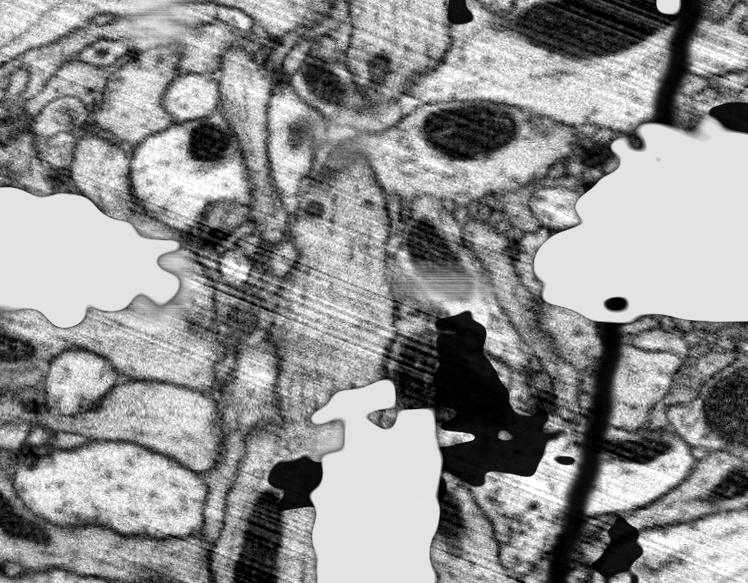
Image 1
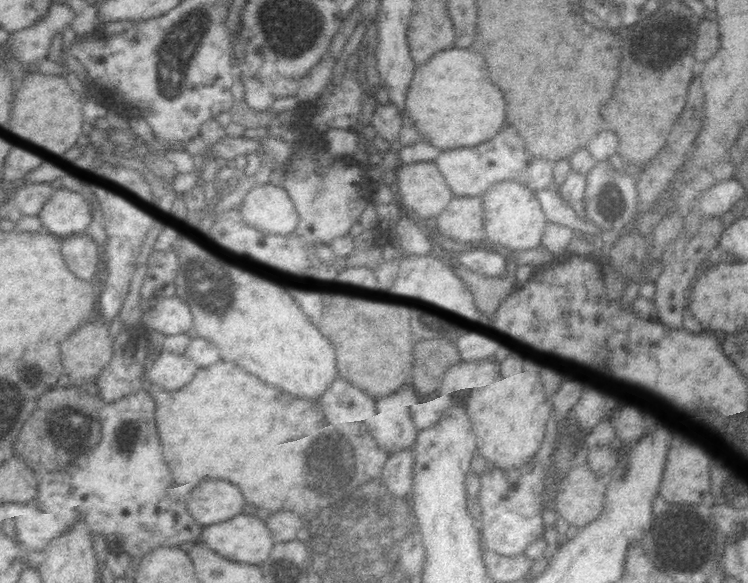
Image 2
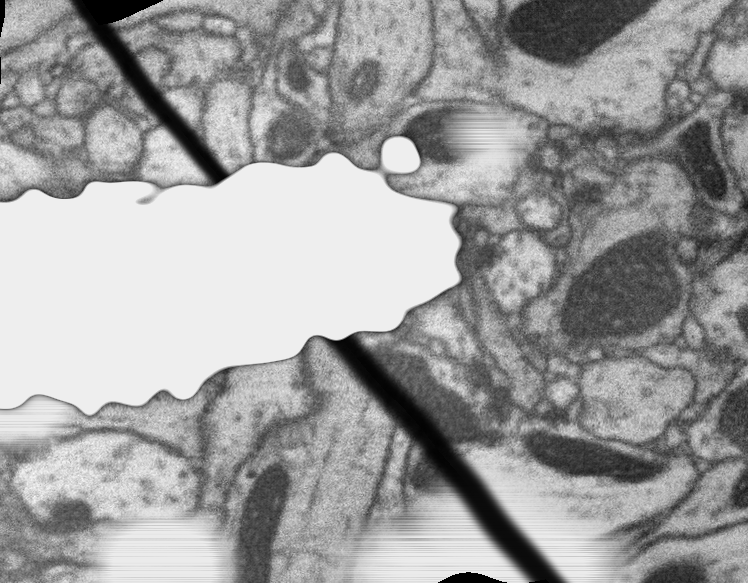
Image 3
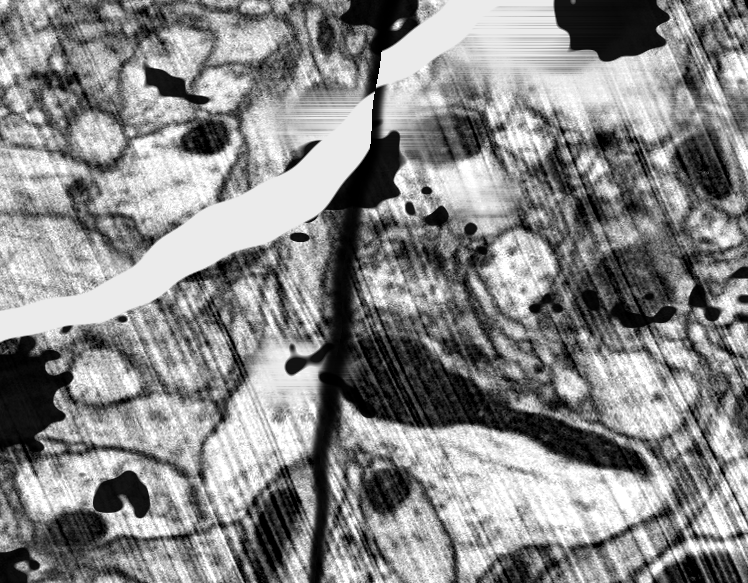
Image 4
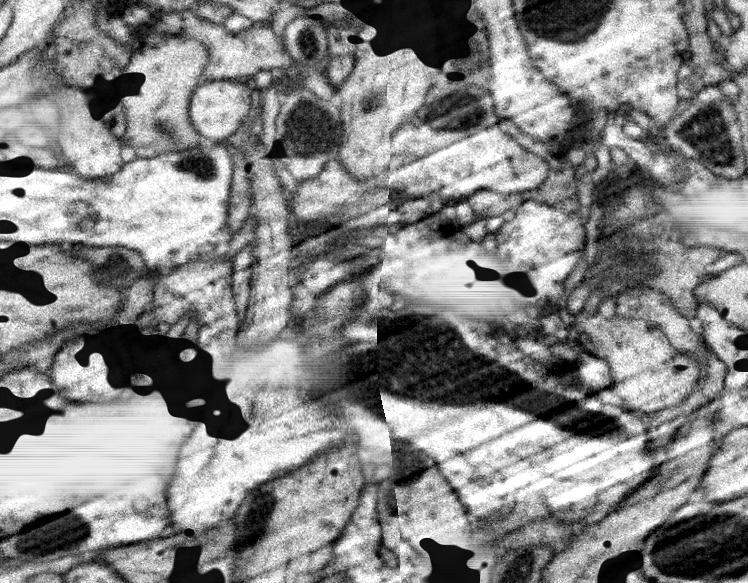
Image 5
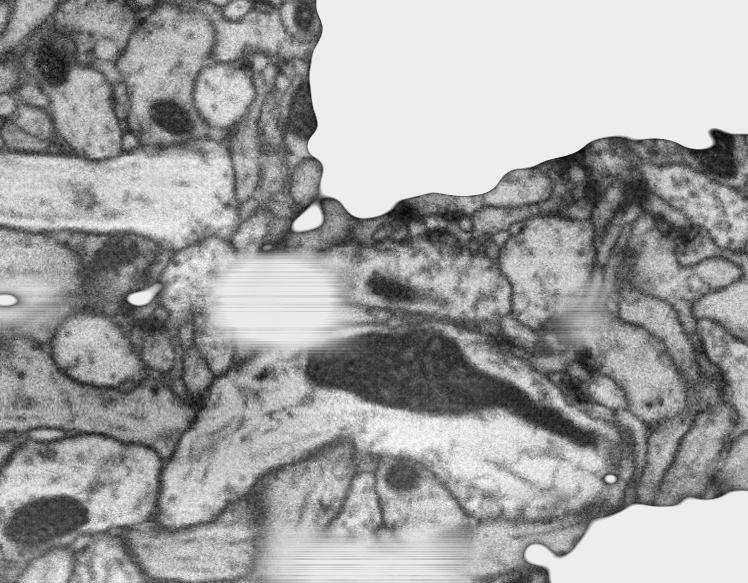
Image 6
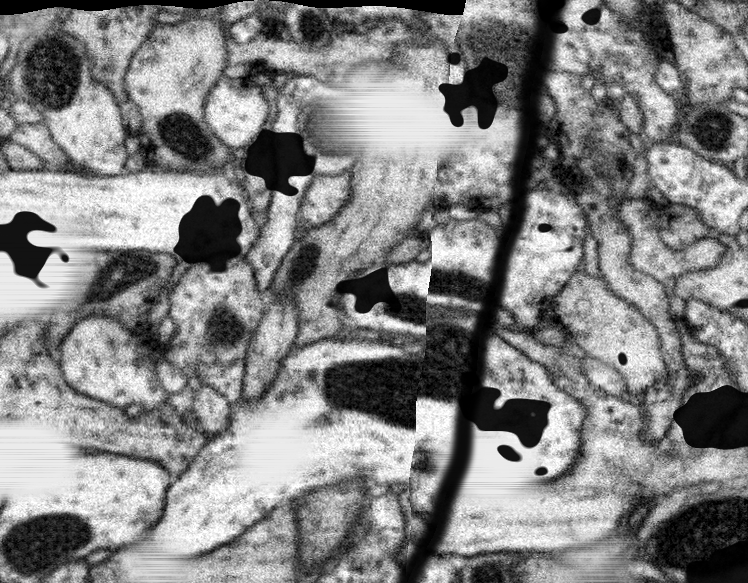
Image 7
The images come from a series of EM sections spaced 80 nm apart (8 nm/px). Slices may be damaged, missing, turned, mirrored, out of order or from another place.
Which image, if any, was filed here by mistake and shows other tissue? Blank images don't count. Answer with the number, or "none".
2

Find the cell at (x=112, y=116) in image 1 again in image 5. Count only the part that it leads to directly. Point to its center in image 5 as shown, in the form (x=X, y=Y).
(x=157, y=90)

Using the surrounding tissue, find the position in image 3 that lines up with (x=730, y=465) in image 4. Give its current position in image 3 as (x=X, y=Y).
(x=717, y=461)

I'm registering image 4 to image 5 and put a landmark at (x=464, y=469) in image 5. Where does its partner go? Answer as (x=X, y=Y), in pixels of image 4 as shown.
(x=446, y=485)

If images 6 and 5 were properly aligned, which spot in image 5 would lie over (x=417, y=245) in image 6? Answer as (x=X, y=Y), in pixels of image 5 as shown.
(x=416, y=230)

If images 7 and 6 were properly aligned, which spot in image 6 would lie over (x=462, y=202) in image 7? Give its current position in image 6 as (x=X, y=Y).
(x=437, y=211)

